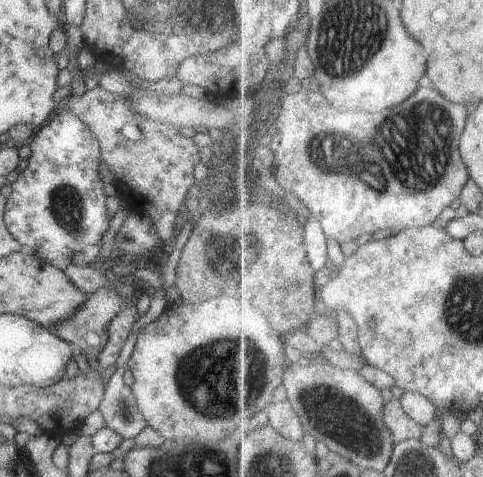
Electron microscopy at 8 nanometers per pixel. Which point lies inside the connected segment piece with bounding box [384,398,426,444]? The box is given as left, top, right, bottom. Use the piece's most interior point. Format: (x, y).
(404, 427)

